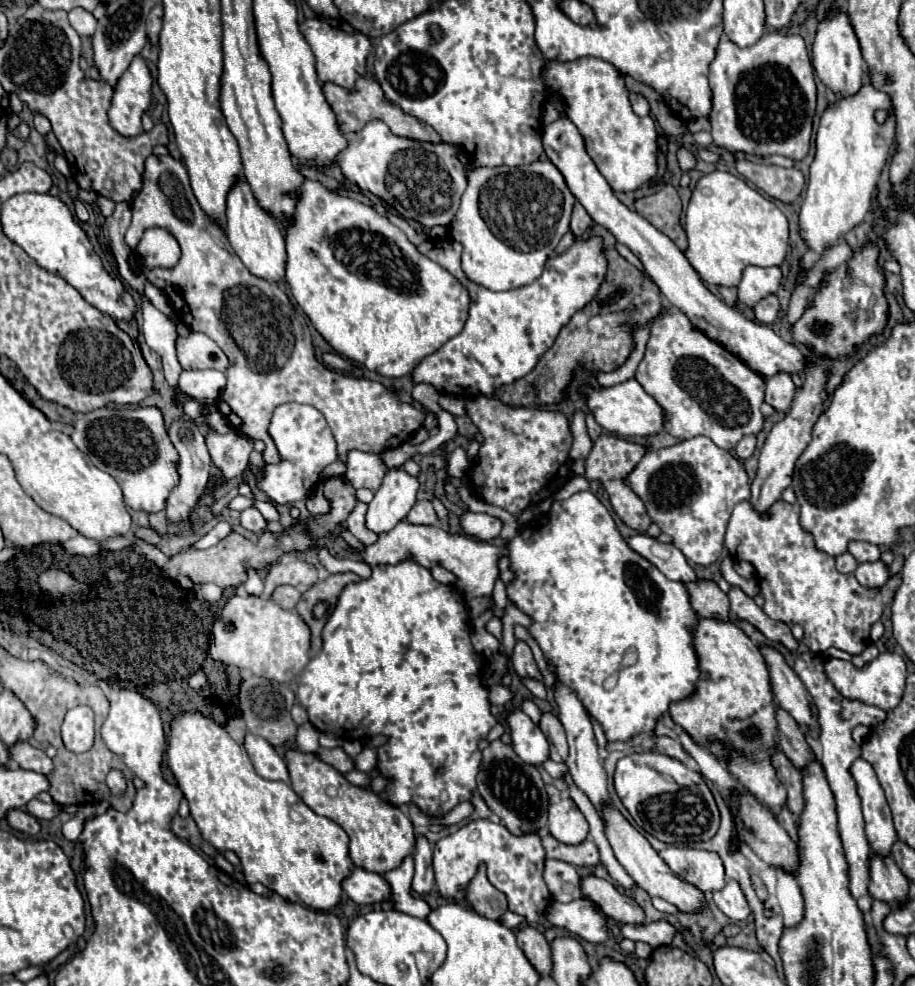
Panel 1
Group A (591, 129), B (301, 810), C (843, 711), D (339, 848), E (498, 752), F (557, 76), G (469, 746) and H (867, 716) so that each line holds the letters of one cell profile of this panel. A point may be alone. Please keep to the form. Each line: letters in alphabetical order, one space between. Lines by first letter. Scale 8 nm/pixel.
A F
B D
C H
E
G

